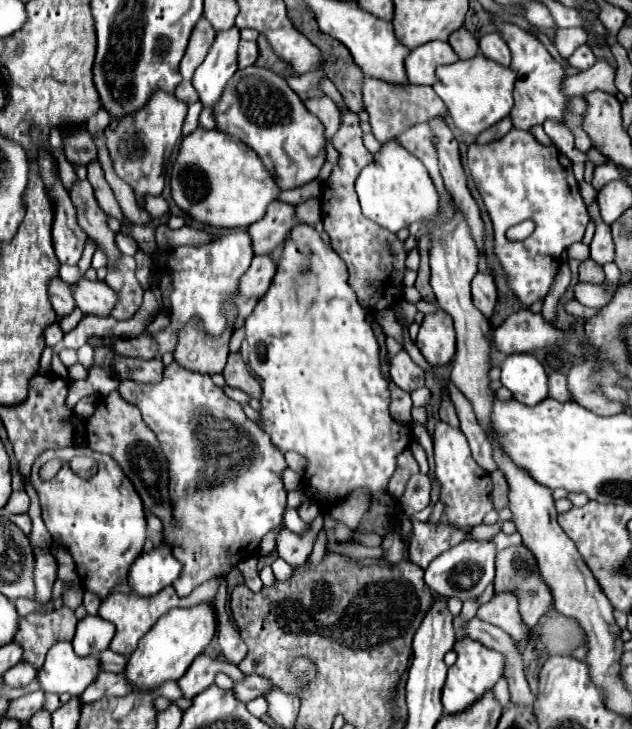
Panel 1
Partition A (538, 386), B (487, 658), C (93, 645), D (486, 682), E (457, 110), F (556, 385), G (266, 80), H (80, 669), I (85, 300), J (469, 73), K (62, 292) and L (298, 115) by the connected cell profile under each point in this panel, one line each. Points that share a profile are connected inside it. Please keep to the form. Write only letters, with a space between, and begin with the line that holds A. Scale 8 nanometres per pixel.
A
B D
C
E J
F
G L
H
I
K

